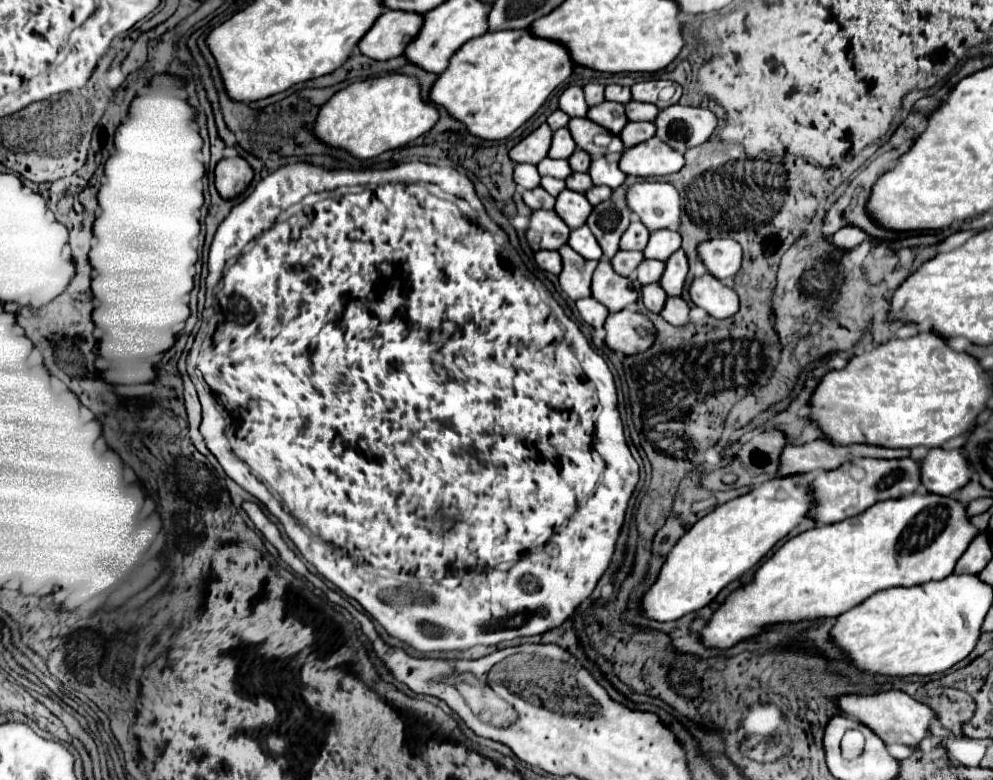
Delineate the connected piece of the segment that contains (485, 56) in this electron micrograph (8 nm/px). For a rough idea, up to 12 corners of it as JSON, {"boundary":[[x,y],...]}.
{"boundary":[[486,32],[430,88],[482,140],[522,126],[572,74],[568,50]]}

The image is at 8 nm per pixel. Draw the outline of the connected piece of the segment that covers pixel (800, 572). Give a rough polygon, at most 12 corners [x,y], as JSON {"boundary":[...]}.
{"boundary":[[910,494],[780,546],[700,630],[728,650],[952,574],[976,538]]}

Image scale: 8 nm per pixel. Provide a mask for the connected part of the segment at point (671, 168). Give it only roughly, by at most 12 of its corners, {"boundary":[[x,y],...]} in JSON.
{"boundary":[[654,136],[624,150],[628,176],[666,176],[684,156]]}

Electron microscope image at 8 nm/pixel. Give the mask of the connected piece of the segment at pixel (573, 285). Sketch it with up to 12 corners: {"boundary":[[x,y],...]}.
{"boundary":[[560,246],[560,288],[572,300],[590,296],[594,260]]}

